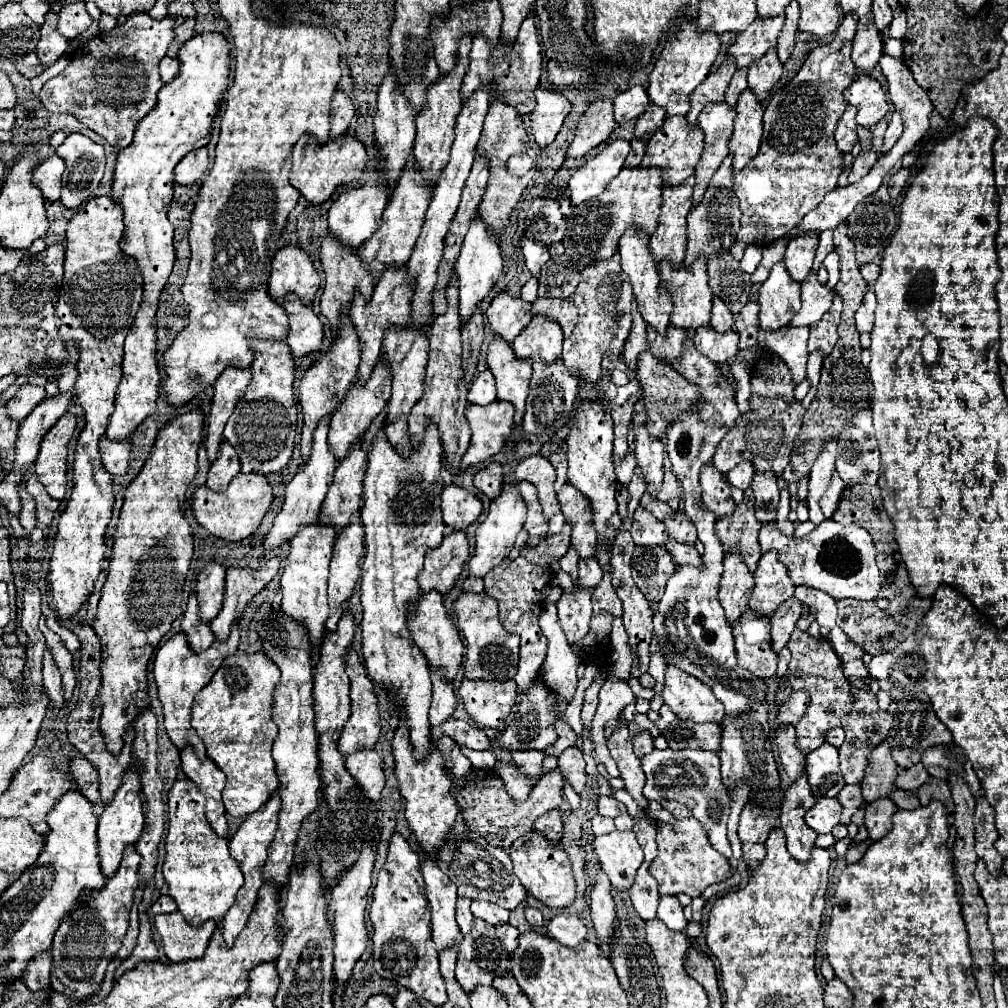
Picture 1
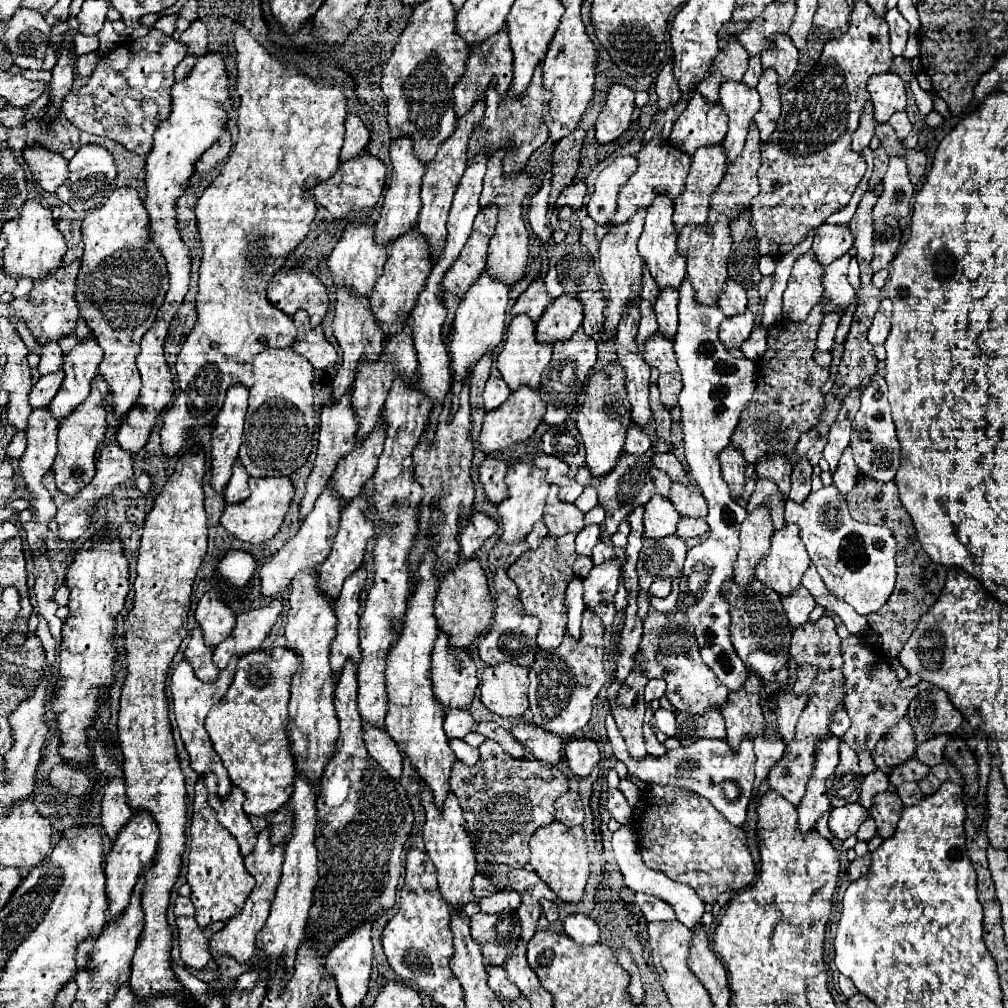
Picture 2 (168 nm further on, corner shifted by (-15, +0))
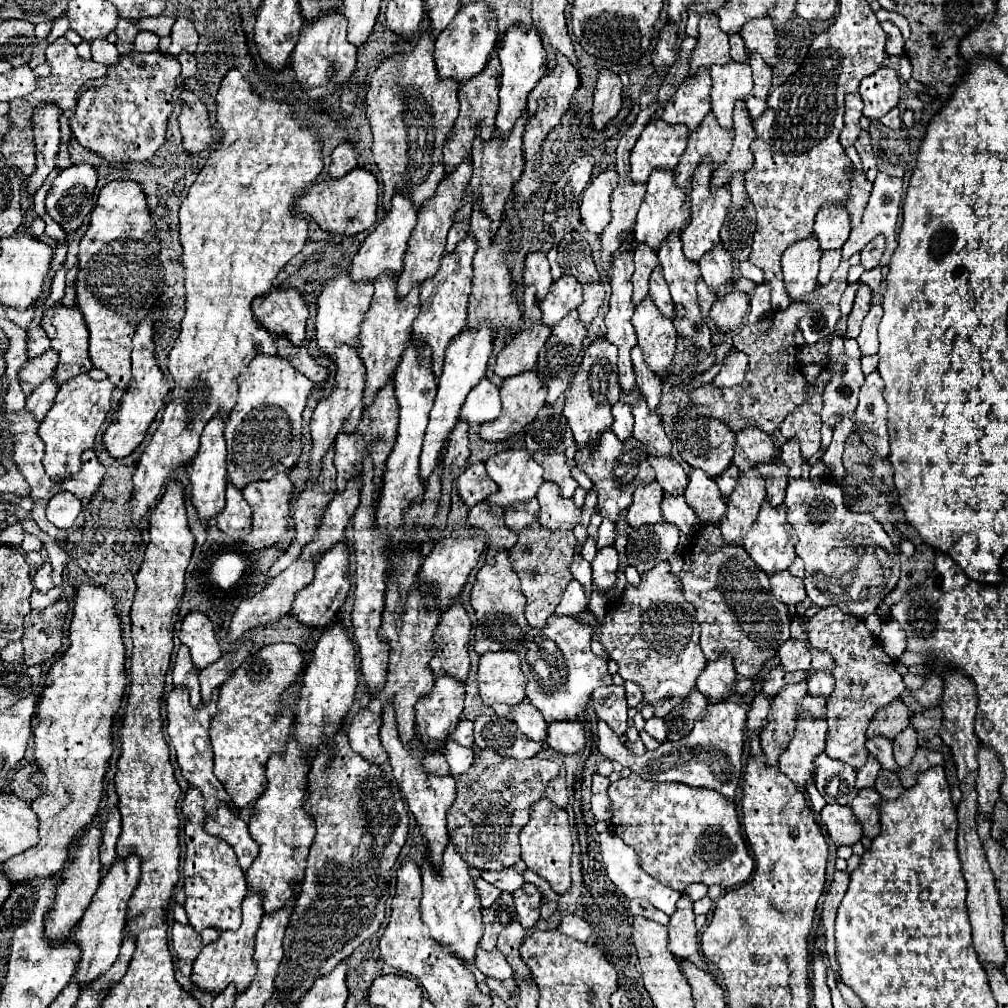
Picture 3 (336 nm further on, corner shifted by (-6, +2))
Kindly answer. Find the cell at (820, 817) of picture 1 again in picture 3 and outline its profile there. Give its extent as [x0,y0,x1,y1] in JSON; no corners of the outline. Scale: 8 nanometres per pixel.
[820,805,862,847]

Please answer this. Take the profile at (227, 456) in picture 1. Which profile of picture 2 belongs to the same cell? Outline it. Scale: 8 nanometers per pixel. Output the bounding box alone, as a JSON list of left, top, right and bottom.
[223,459,249,503]

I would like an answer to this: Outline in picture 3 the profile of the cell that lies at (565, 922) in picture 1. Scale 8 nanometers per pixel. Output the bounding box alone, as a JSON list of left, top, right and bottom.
[558,915,592,941]

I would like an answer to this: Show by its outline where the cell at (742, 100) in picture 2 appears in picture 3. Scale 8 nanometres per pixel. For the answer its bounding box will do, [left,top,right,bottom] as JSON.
[712,61,752,129]

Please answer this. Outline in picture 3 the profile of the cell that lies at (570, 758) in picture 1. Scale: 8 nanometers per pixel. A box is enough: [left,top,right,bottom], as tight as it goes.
[546,721,586,755]

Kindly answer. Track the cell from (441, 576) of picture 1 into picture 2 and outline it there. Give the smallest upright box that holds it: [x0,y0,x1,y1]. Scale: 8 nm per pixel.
[435,557,493,647]

